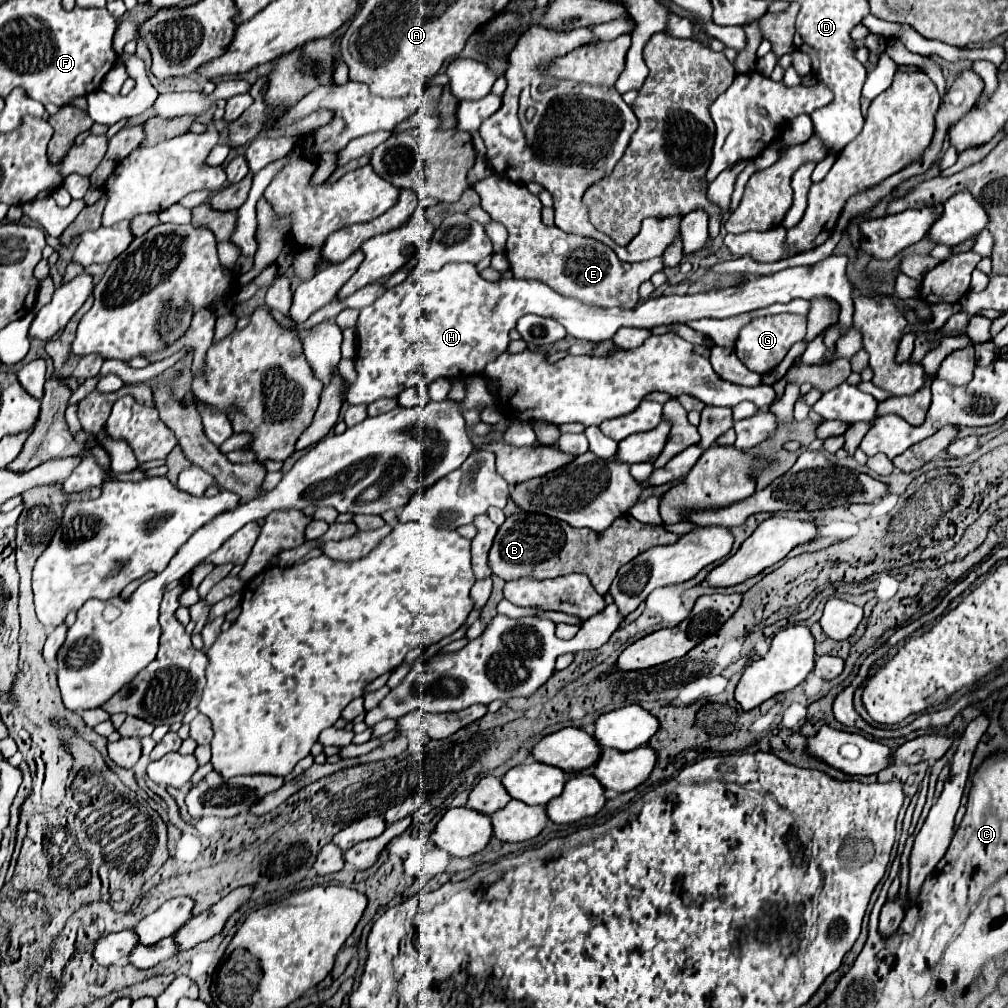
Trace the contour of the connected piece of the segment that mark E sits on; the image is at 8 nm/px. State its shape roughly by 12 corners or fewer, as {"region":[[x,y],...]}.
{"region":[[504,175],[474,185],[508,229],[514,277],[586,305],[633,309],[660,257],[624,263],[540,221]]}

